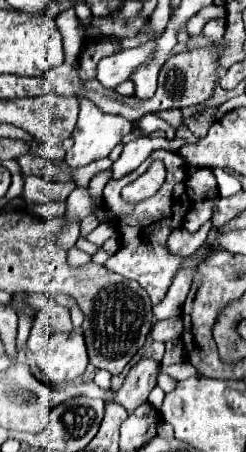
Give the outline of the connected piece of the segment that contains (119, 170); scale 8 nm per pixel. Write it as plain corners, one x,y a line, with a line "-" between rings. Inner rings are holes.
144,136
144,138
138,138
134,142
128,142
120,154
120,158
112,164
112,176
110,180
116,180
116,178
124,178
126,174
130,174
134,168
138,168
148,156
152,150
156,148
166,148
166,150
172,150
176,152
178,148
182,146
182,140
180,138
174,138
172,142
168,142
166,138
152,138
152,136

